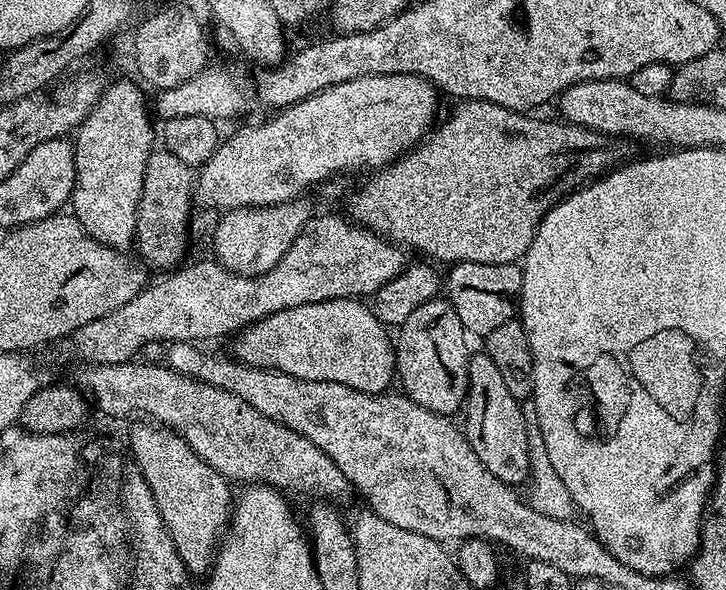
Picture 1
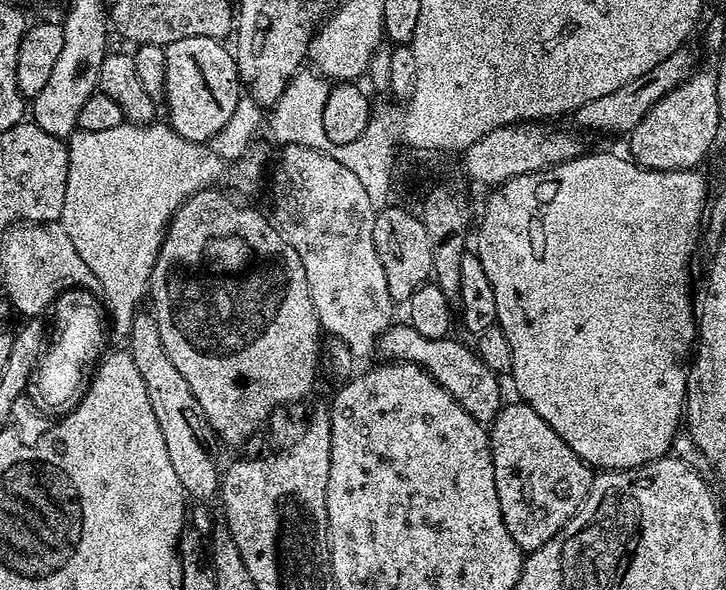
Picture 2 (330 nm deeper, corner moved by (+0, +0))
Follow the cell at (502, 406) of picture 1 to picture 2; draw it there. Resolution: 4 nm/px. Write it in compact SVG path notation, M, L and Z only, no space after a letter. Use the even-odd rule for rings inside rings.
M515 402L505 403L495 420L490 425L492 441L492 461L494 462L494 486L498 490L498 502L502 506L502 514L506 522L506 530L510 530L510 538L519 546L521 552L527 554L546 546L566 522L582 506L592 488L593 469L554 430L538 415L529 404Z

